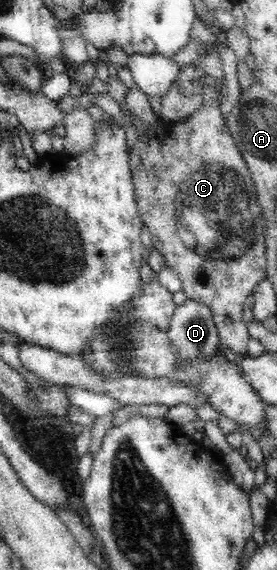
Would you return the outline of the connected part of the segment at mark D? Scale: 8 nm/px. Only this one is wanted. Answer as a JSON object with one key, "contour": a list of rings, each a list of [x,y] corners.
{"contour":[[[187,300],[177,306],[168,329],[186,357],[209,357],[219,350],[214,311],[201,302]]]}

